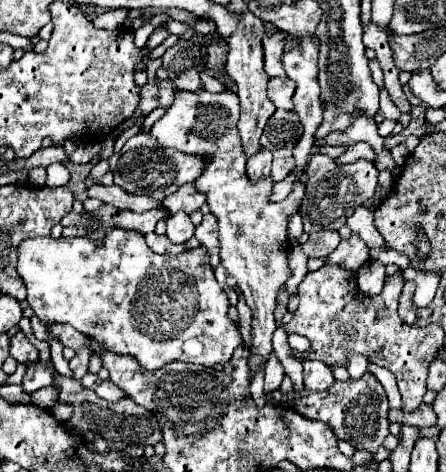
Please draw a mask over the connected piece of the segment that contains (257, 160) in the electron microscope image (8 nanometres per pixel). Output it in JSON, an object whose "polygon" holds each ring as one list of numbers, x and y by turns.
{"polygon":[[260,151,258,155,250,157,248,159,248,165,246,165,246,175,252,179,252,181,258,181,262,177,270,177,270,165,272,165,272,153,270,151]]}

